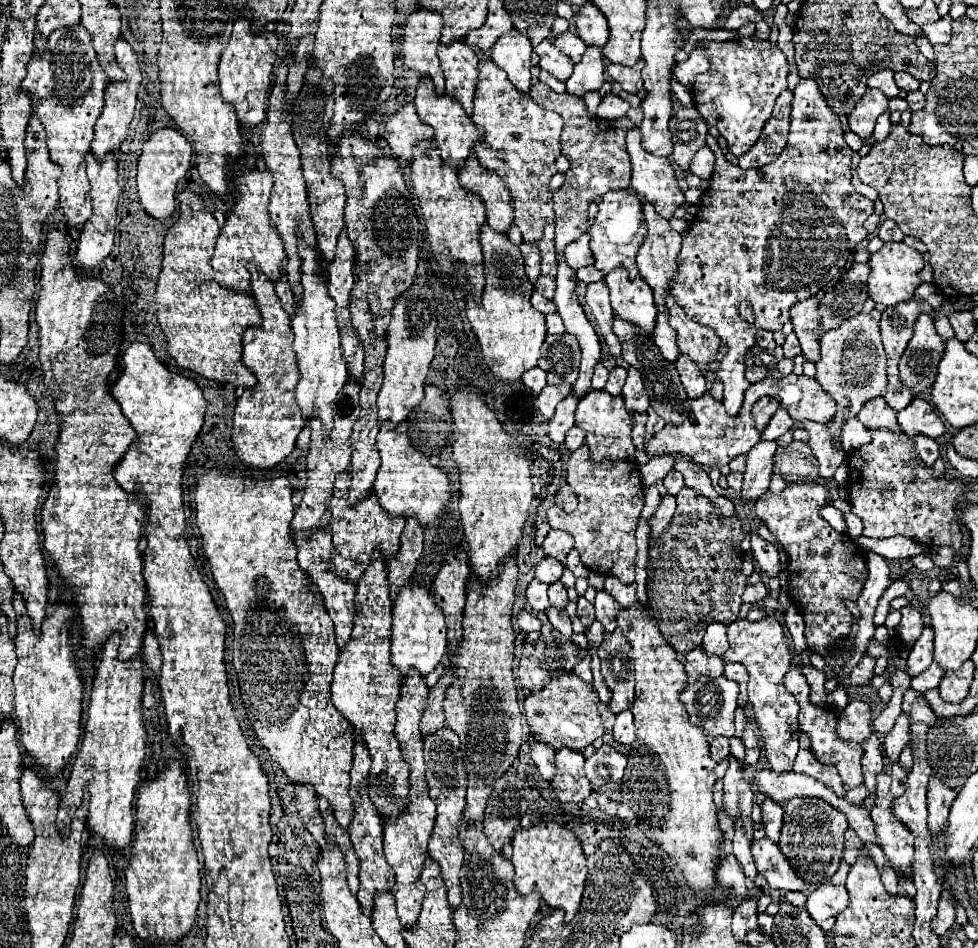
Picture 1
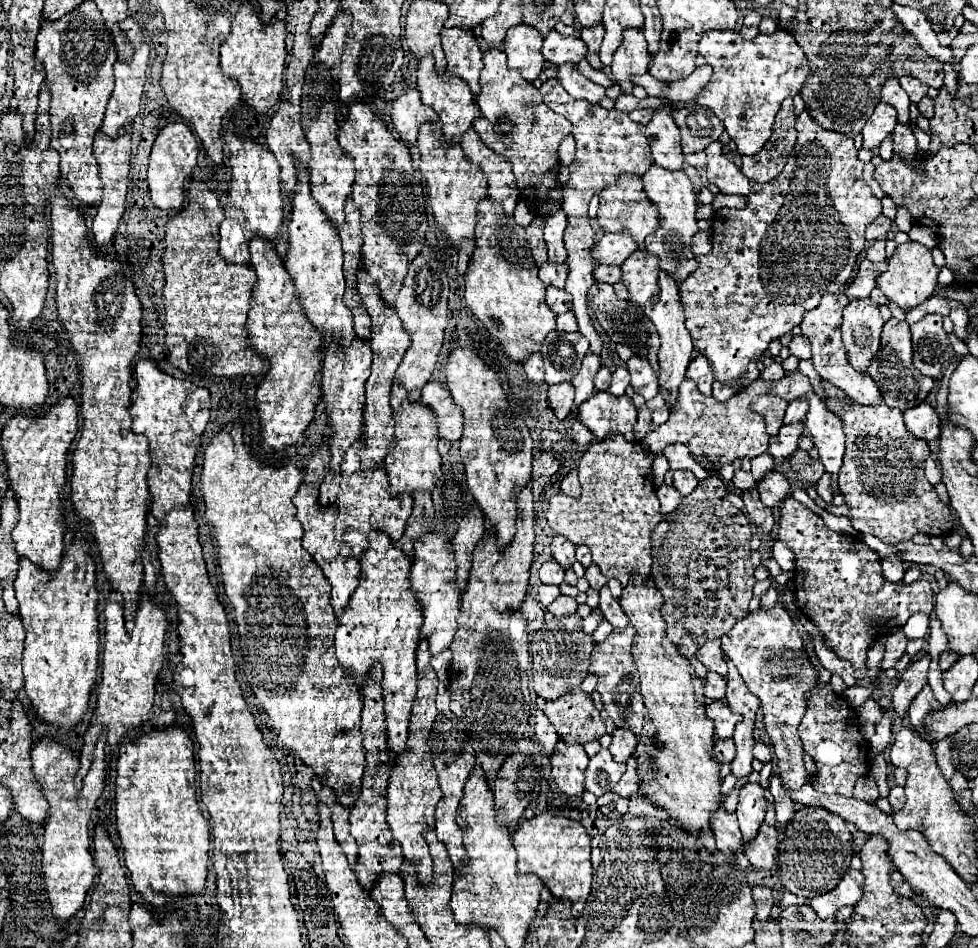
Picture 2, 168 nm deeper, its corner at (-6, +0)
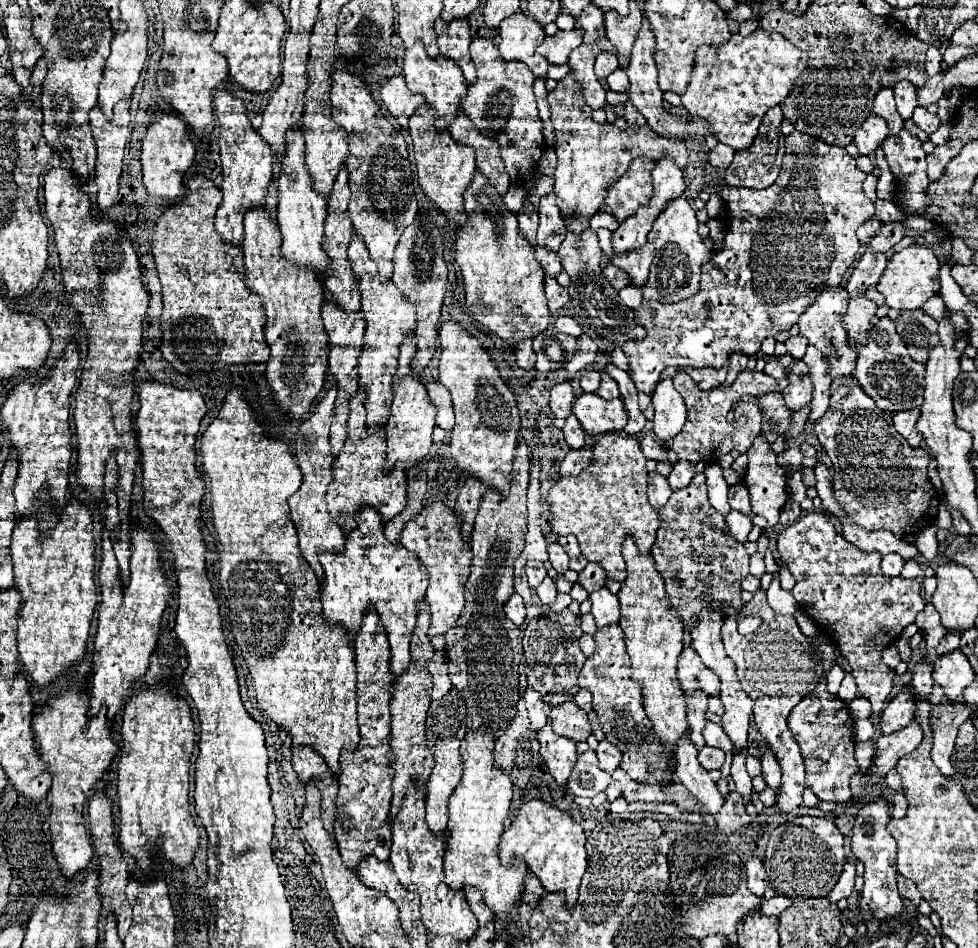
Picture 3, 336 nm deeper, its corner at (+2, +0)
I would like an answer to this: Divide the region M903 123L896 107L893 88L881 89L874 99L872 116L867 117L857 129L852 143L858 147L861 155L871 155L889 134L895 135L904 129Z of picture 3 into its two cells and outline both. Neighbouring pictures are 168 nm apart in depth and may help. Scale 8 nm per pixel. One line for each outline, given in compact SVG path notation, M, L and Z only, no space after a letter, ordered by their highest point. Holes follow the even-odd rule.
M893 88L881 89L881 92L877 93L872 116L879 116L880 119L885 120L892 135L904 129L904 120L897 110Z
M870 116L861 124L860 129L857 129L852 143L858 147L861 155L868 156L880 148L889 134L885 120L879 116Z

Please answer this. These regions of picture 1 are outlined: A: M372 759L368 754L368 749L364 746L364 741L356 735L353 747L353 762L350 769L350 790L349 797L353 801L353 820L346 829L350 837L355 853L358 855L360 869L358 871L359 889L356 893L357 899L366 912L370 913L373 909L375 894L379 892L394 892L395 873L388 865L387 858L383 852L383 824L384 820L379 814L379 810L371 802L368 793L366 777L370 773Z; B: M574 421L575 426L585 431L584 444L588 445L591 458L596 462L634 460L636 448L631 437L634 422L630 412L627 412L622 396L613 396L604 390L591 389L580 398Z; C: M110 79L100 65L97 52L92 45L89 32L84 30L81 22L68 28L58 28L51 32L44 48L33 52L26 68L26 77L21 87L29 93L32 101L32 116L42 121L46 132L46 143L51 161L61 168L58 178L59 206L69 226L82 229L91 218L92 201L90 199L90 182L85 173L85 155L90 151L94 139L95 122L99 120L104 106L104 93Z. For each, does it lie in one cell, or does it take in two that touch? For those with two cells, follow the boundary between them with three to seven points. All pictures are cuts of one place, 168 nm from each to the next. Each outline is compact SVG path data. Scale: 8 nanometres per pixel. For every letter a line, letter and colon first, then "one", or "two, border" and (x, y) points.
A: one
B: one
C: one

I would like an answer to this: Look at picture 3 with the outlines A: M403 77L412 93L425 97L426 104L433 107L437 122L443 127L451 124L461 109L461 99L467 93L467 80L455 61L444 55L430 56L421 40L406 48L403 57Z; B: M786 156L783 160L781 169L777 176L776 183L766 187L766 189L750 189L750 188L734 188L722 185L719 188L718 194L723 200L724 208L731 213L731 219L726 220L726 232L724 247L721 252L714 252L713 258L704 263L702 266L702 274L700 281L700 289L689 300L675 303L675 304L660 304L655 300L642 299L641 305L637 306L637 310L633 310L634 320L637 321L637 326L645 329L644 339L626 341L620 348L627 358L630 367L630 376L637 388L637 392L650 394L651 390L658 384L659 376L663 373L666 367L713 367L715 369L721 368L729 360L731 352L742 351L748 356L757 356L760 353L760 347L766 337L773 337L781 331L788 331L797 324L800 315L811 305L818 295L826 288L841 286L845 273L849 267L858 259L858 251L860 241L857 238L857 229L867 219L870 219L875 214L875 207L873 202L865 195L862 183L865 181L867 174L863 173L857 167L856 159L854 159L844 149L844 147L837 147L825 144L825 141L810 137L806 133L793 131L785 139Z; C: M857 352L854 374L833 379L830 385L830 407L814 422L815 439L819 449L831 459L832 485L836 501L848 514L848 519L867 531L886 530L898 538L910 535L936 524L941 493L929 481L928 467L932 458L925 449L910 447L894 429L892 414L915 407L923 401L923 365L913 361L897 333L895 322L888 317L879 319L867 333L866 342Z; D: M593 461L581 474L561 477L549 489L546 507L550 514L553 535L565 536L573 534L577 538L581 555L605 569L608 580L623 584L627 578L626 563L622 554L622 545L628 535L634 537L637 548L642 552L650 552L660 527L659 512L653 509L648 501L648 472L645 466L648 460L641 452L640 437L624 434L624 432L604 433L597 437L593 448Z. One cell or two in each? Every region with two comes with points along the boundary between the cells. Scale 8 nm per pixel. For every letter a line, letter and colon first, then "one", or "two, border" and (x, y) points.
A: one
B: one
C: two, border (854, 374), (864, 392), (880, 408), (887, 410), (891, 414)
D: one

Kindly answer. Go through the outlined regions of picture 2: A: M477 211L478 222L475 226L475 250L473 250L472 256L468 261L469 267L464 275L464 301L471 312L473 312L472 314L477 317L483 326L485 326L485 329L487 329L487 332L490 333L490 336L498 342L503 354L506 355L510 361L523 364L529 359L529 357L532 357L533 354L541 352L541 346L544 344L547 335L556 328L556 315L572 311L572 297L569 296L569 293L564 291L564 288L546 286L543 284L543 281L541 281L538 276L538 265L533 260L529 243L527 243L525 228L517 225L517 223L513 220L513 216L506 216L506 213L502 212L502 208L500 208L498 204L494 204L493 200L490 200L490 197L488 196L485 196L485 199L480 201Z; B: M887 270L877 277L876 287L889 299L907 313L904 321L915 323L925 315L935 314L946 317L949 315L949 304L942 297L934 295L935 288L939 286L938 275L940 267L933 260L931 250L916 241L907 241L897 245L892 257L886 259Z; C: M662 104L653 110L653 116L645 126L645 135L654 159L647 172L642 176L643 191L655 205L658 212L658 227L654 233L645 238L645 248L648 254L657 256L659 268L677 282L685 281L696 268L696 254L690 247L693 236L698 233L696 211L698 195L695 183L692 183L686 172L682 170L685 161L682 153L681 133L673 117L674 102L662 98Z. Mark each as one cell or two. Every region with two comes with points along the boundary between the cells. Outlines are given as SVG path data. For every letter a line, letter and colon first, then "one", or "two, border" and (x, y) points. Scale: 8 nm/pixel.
A: two, border (546, 286), (544, 302), (555, 316)
B: two, border (933, 294), (919, 302), (906, 312)
C: two, border (653, 162), (665, 168), (681, 170)

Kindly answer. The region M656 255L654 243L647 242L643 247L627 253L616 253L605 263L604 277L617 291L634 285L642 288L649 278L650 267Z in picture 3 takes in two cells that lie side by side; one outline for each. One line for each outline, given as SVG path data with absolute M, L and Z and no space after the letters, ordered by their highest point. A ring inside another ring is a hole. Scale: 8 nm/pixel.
M647 242L643 247L634 249L634 251L614 254L610 262L629 274L632 285L642 288L649 278L650 267L655 255L655 244Z
M607 261L603 263L604 266L604 277L609 281L609 284L614 287L617 291L624 289L624 287L629 287L632 285L632 280L624 269L615 267L611 262Z

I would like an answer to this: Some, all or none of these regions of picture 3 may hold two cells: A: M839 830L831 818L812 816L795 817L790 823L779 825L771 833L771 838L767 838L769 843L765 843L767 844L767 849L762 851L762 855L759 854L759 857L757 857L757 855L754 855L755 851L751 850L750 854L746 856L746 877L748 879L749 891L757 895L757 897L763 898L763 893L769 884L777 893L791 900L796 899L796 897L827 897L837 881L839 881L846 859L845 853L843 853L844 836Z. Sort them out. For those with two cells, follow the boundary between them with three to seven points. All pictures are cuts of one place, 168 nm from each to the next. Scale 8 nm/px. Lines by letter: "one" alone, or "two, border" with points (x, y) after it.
A: two, border (762, 854), (765, 869), (768, 883)

